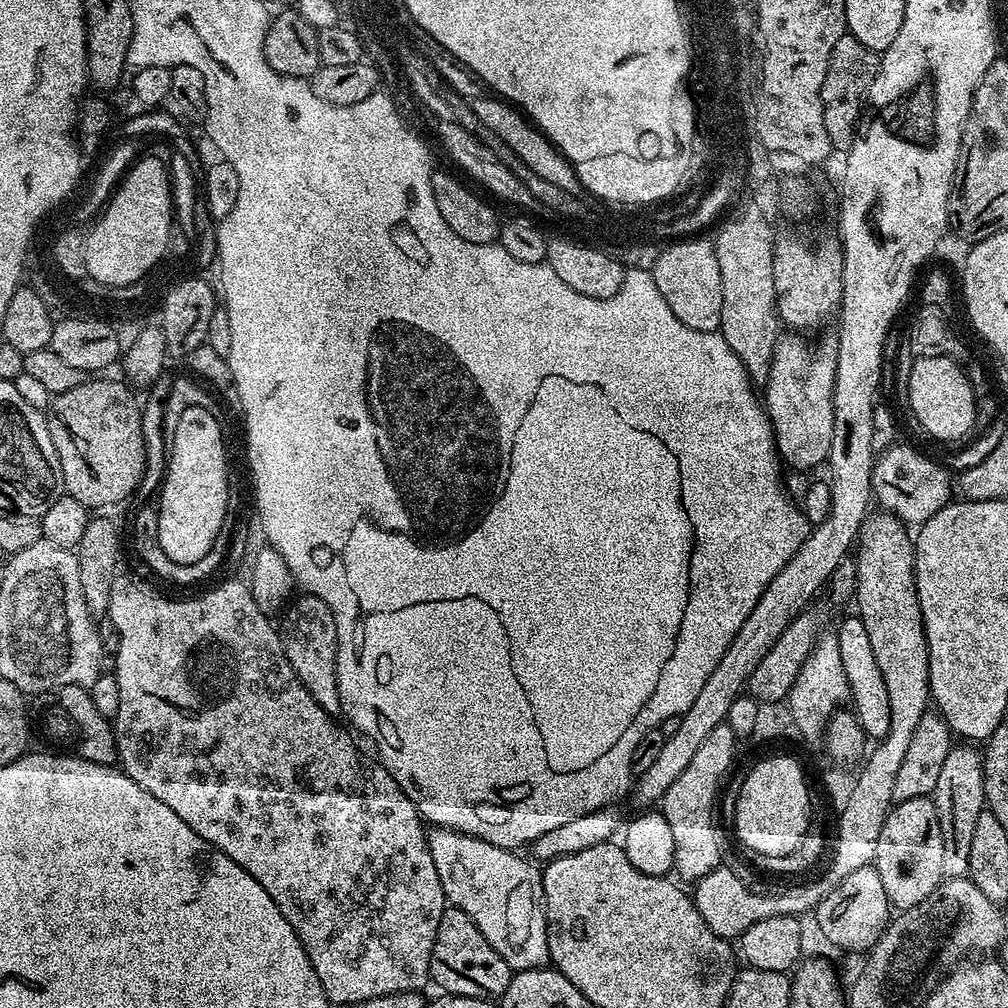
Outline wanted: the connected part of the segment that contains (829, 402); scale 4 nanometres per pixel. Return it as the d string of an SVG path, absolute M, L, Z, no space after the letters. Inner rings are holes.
M784 334L776 341L768 382L762 388L762 407L772 423L781 461L804 472L823 465L830 454L830 442L834 442L836 336L830 334L816 349L800 336Z

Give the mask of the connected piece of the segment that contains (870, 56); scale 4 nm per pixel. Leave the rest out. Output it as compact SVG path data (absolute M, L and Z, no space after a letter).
M846 34L842 38L838 38L838 42L834 42L834 50L830 54L830 66L826 70L826 78L822 86L822 114L826 122L826 134L830 134L833 149L847 150L852 145L852 138L856 135L856 129L866 108L868 91L879 68L880 56L874 50L862 46L862 42L858 42L858 38Z

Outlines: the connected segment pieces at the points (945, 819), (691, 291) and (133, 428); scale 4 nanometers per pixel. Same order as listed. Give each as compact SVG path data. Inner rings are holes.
M957 743L946 754L942 771L938 773L938 786L934 786L930 799L936 804L938 822L942 826L942 870L947 879L967 876L970 866L970 841L974 839L974 826L978 814L986 811L983 788L983 762L981 753L967 743Z
M680 238L661 251L657 264L651 270L654 282L666 298L666 306L690 330L715 332L722 318L722 274L718 270L716 246L711 239Z
M88 378L84 383L74 386L74 390L55 393L46 416L50 438L62 466L63 491L82 502L89 510L104 508L107 504L120 504L128 495L131 497L143 478L144 465L147 462L140 416L141 405L138 400L136 404L132 397L133 389L119 379L96 379L100 378Z

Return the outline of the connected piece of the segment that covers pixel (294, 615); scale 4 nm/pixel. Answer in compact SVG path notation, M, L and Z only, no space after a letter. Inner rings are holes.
M300 594L300 597L293 599L291 603L283 609L284 621L279 621L278 631L282 650L294 666L294 674L310 690L314 702L322 706L332 717L341 715L340 695L338 694L338 678L336 677L336 623L334 614L326 602L317 596Z

